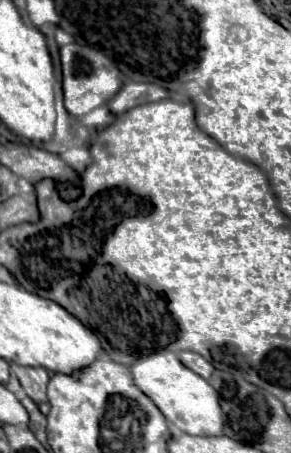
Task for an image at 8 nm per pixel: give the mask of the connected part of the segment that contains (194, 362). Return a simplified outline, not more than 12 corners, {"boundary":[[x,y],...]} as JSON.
{"boundary":[[179,352],[189,370],[205,380],[211,378],[213,368],[203,356],[195,352]]}

